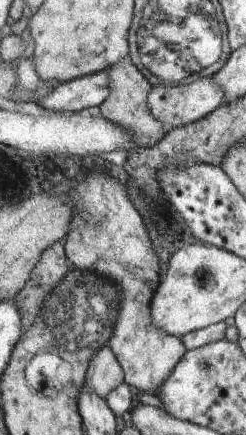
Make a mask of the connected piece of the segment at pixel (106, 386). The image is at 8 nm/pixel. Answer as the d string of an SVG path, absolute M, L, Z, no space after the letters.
M109 344L95 354L86 375L89 386L105 398L114 388L126 382L125 369Z

